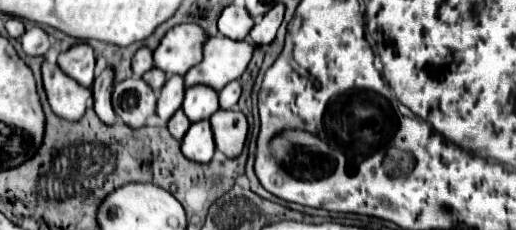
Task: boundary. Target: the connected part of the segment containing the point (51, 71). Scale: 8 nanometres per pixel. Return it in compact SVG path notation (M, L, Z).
M46 59L42 63L42 79L50 107L56 115L62 115L64 119L78 119L84 115L92 99L90 89L78 85L58 65L52 65Z

